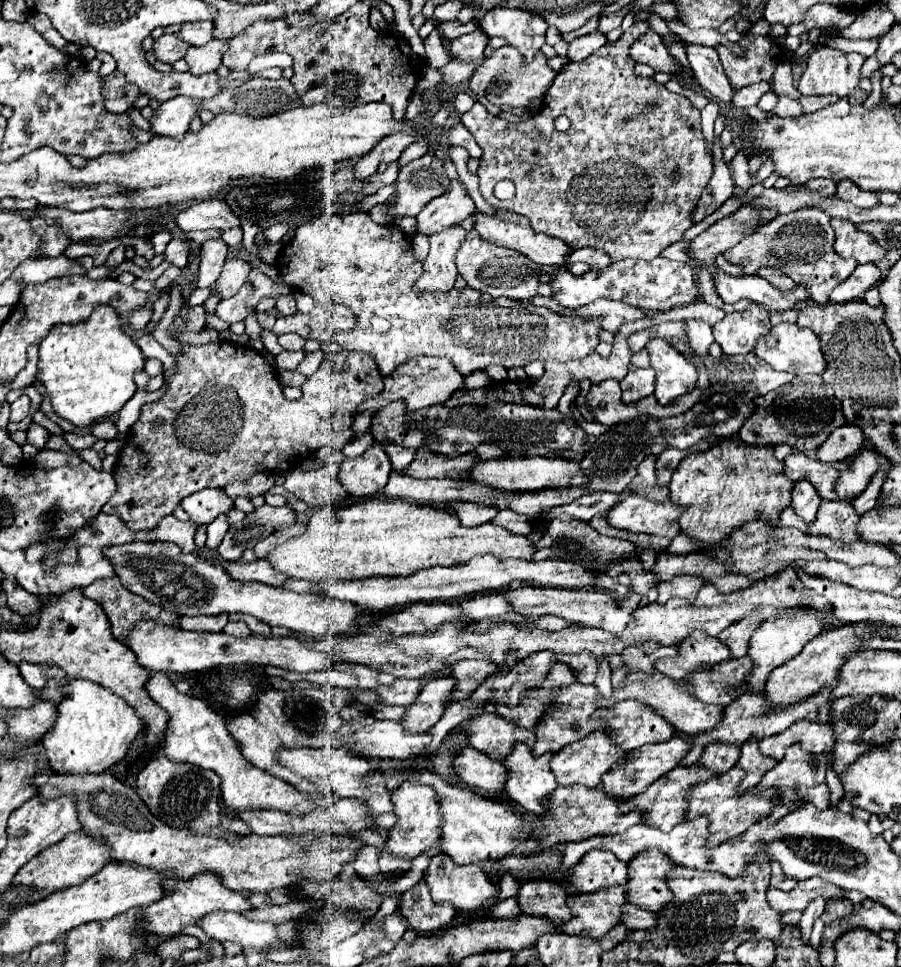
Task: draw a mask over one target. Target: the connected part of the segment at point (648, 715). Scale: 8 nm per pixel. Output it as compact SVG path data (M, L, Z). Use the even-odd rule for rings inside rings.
M623 700L607 708L603 720L607 720L607 730L615 744L623 750L657 744L675 734L675 726L669 720L663 720L663 716L639 700Z

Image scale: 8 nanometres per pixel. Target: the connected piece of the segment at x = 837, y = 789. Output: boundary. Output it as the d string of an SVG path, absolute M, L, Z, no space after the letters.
M829 760L829 770L827 770L827 786L831 790L831 804L837 804L843 798L843 788L839 778L833 772L833 760Z

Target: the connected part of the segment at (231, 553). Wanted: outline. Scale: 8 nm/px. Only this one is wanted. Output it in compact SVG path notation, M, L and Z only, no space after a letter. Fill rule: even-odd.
M263 504L251 514L247 514L245 520L233 524L217 550L223 556L223 560L239 560L245 548L253 548L261 538L269 536L279 526L293 522L295 512L289 506L273 508L269 504Z

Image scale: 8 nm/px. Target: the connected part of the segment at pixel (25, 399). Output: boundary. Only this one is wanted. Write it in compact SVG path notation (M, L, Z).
M21 394L21 396L11 404L11 420L13 420L13 422L23 420L23 418L29 414L29 406L31 406L29 396L27 396L27 394Z

